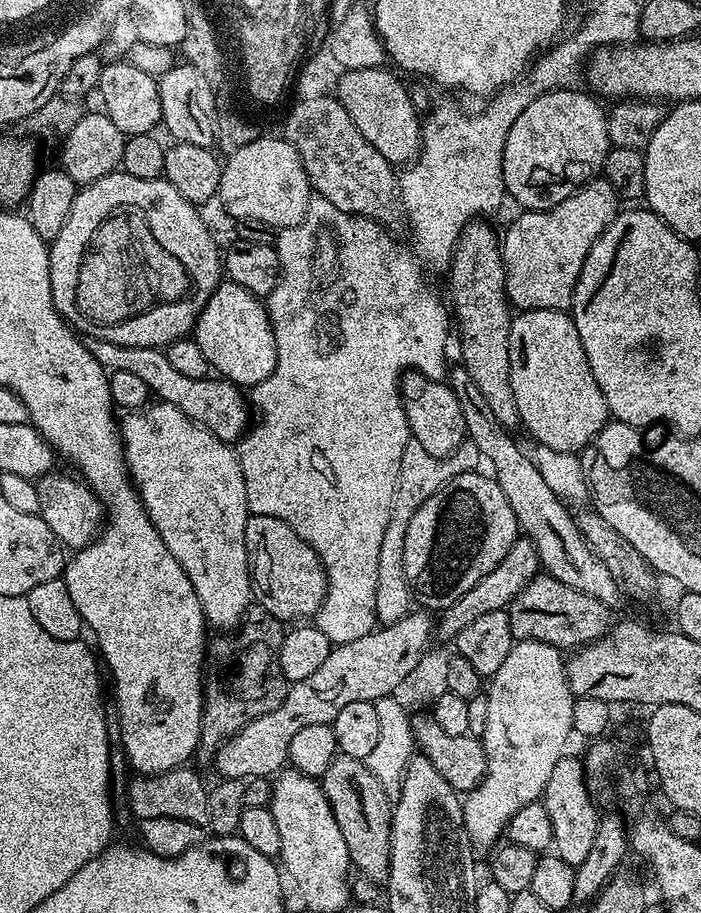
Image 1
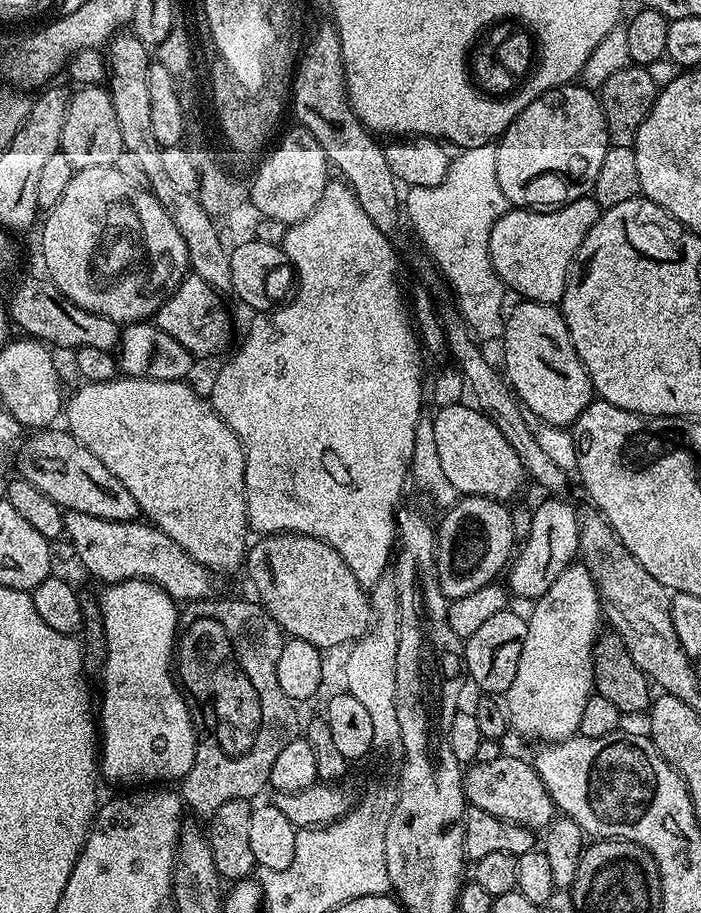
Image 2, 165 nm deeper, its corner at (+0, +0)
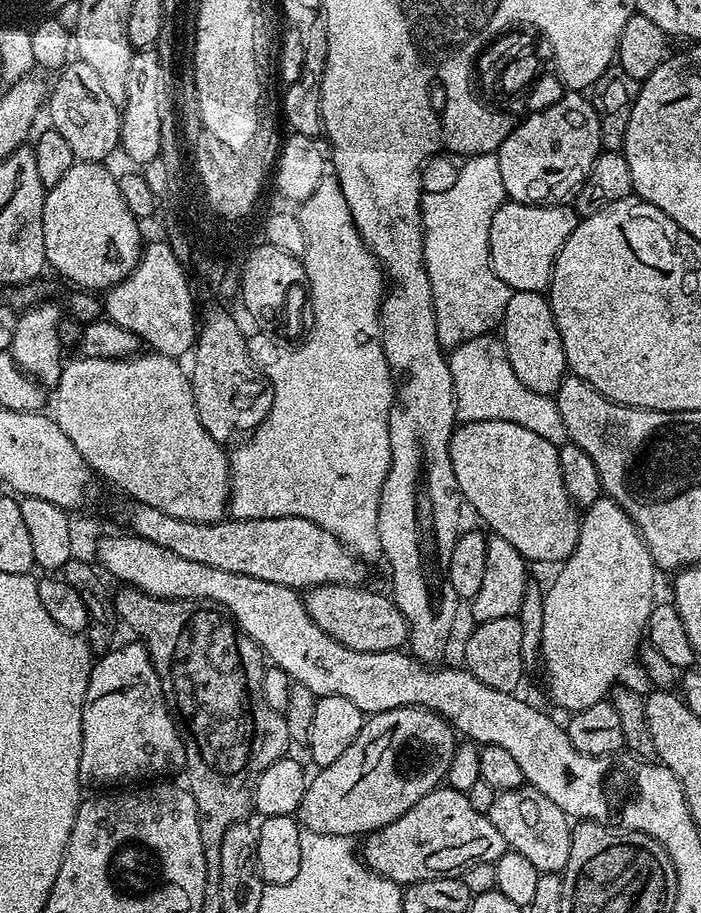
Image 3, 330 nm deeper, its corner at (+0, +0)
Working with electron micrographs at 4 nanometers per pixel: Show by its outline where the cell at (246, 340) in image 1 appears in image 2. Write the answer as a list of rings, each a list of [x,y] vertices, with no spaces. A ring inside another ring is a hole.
[[[189,274],[156,311],[154,323],[166,330],[170,338],[182,342],[182,346],[186,346],[194,358],[216,356],[226,351],[232,340],[232,320],[228,317],[227,306],[220,300],[223,300],[221,295],[202,282],[202,278]]]

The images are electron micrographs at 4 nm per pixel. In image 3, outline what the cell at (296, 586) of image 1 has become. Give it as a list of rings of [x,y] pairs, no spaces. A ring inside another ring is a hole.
[[[320,584],[307,589],[303,601],[314,623],[350,650],[394,652],[408,643],[408,623],[402,610],[385,593],[371,592],[368,586]]]

